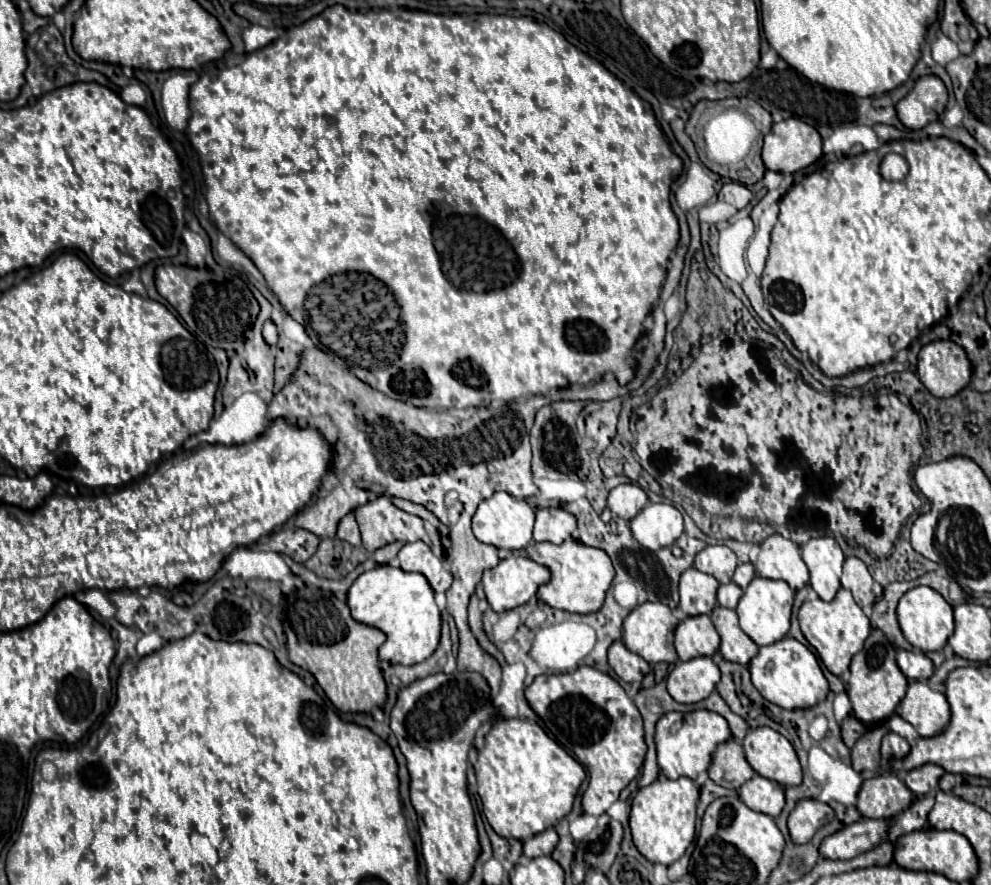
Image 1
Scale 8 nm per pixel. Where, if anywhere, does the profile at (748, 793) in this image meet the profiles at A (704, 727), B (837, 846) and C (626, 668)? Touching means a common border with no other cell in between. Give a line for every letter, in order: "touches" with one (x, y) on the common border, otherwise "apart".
A: apart
B: apart
C: apart

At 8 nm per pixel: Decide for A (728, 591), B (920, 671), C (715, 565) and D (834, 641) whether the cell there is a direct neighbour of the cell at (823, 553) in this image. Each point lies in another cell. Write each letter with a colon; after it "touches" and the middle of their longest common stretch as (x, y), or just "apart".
A: apart
B: apart
C: apart
D: touches (828, 600)

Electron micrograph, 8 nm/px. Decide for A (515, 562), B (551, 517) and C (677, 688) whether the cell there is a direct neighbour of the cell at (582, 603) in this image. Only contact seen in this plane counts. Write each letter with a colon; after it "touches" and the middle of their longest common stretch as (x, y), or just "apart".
A: touches (539, 564)
B: touches (551, 542)
C: apart

